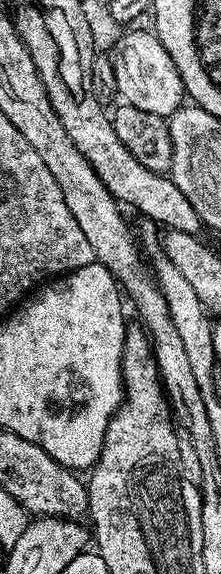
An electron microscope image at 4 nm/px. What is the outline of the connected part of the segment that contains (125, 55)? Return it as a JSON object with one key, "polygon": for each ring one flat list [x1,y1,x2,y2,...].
{"polygon":[[128,29,124,36,121,37,120,40,116,43,116,48,112,51,112,71,116,74,116,83,121,87,122,90,125,91,126,94,132,98,132,103,137,107,138,110,144,111,143,113,147,113,148,115,159,115,161,117,170,117,172,114,177,111,181,105,185,102,184,99,184,79,180,76,181,68,178,64,172,60,170,57,170,53,166,53,166,45,162,45,162,41,158,36,156,36,155,30,148,29,148,31,130,31,134,29]]}

